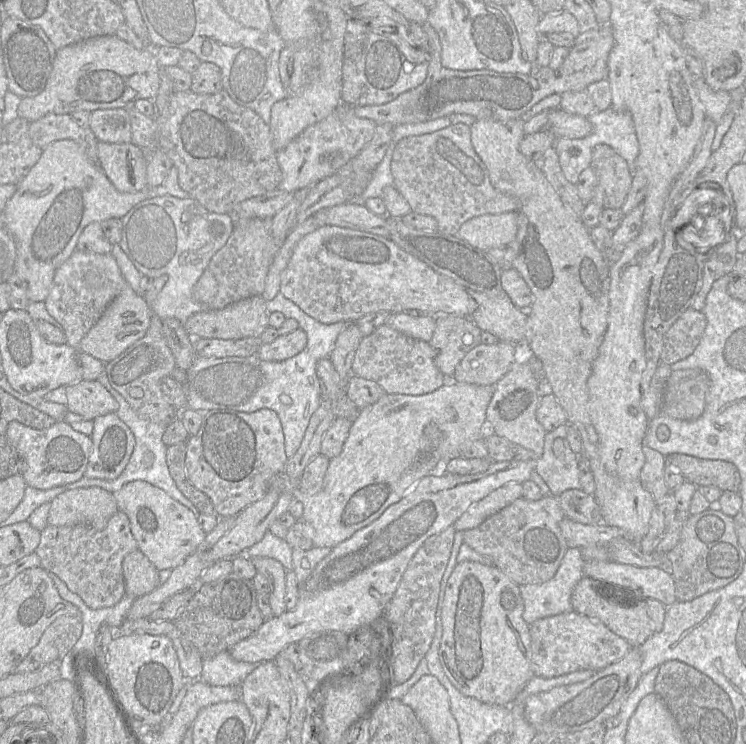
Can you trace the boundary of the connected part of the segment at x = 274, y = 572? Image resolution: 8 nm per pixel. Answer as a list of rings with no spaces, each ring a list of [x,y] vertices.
[[[251,558],[257,572],[262,573],[269,583],[269,601],[273,617],[286,611],[286,570],[283,565],[274,558]]]

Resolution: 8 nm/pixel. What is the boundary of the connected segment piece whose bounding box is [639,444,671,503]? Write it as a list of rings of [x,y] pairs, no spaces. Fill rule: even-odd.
[[[646,444],[642,445],[642,451],[645,462],[641,469],[639,480],[642,486],[651,494],[655,503],[658,503],[671,492],[664,480],[666,459],[665,456]]]

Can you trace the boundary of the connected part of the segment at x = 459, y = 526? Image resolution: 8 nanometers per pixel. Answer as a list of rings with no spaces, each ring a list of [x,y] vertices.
[[[509,483],[474,503],[453,525],[457,531],[473,529],[520,497],[522,484]]]

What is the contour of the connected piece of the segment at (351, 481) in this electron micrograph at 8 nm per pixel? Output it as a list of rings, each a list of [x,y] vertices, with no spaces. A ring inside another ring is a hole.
[[[448,380],[442,387],[424,395],[415,396],[386,393],[377,402],[359,410],[356,419],[352,422],[352,425],[349,429],[349,433],[344,442],[341,453],[338,456],[329,460],[329,465],[323,480],[322,487],[318,492],[314,494],[306,494],[305,492],[301,491],[299,487],[299,480],[290,479],[290,477],[286,474],[285,471],[276,474],[271,479],[269,484],[269,490],[281,490],[289,492],[292,494],[294,499],[300,501],[303,504],[303,513],[301,516],[301,520],[311,525],[314,530],[313,546],[333,548],[340,542],[352,536],[357,530],[369,525],[374,520],[376,520],[390,505],[400,501],[423,477],[431,475],[432,473],[447,473],[446,464],[451,459],[460,456],[460,448],[462,444],[468,440],[473,440],[478,437],[483,437],[485,435],[487,431],[486,410],[492,398],[493,391],[494,386],[481,386],[468,383],[458,383]],[[430,422],[436,423],[444,435],[444,439],[439,445],[439,447],[433,447],[423,433],[424,427]]]

